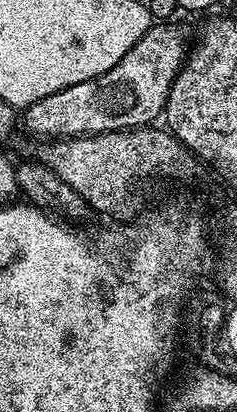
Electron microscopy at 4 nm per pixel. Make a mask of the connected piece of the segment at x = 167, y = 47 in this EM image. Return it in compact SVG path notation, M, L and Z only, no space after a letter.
M176 21L157 22L114 69L106 69L106 73L79 85L58 89L58 93L23 108L22 127L33 135L33 140L55 141L155 124L163 116L167 95L189 50L190 39Z

